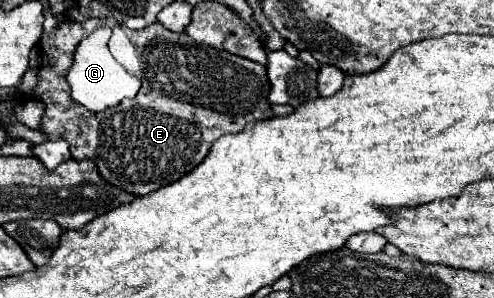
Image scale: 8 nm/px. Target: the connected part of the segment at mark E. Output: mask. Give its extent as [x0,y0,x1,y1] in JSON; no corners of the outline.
[30,18,274,196]

